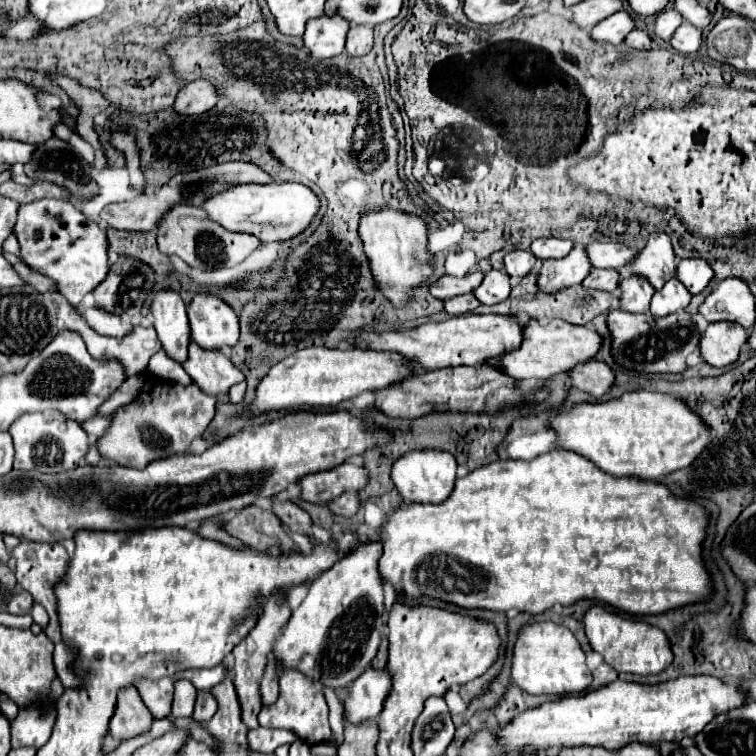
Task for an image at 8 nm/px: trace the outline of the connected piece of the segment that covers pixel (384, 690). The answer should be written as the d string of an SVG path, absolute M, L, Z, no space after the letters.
M367 666L365 672L349 688L349 696L345 700L347 720L357 724L365 718L377 718L389 692L391 672L387 668L379 670L375 666Z

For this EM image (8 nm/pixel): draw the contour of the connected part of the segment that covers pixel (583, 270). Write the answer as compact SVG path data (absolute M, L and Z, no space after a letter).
M575 244L565 258L545 260L539 272L537 284L543 292L557 292L565 286L583 282L591 270L591 260L583 244Z

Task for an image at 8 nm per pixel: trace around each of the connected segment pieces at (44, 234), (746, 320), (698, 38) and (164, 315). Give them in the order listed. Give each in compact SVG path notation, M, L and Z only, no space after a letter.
M41 198L19 206L15 236L21 246L23 262L37 274L45 274L59 284L59 292L71 302L79 304L107 274L107 238L105 230L87 220L69 200Z
M727 278L707 296L699 314L707 322L729 320L751 328L755 324L755 294L745 280Z
M683 22L675 30L675 34L671 38L671 46L677 52L681 52L681 54L693 54L693 52L697 52L699 46L701 46L701 42L703 42L703 30L697 28L697 26L691 26L687 22Z
M161 290L155 294L151 312L155 316L155 330L167 356L179 364L187 360L187 348L191 342L191 330L187 310L179 294Z

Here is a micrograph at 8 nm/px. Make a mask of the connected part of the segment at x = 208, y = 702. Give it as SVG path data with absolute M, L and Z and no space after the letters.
M199 692L193 718L199 720L199 722L207 722L207 720L213 718L215 712L217 712L217 706L215 706L215 698L211 696L211 692Z

